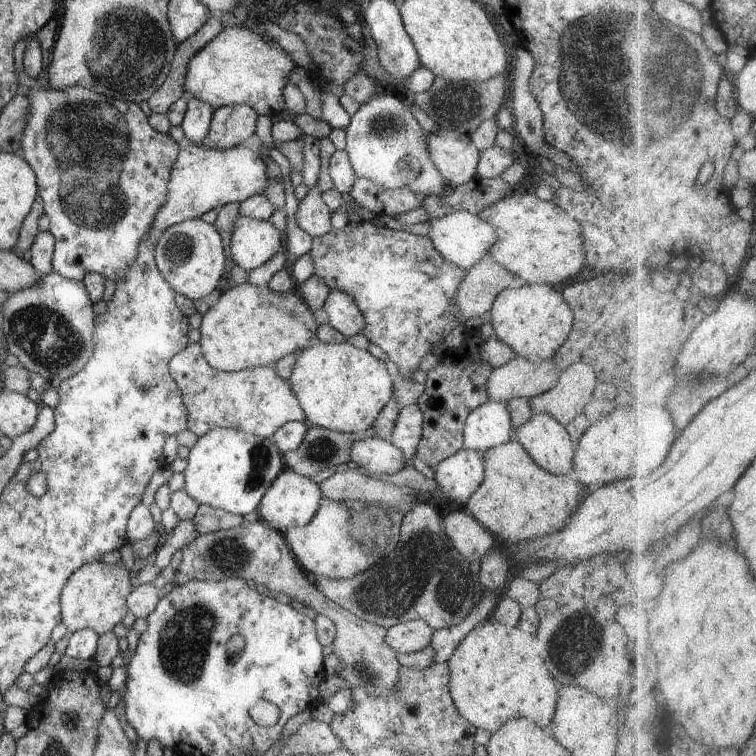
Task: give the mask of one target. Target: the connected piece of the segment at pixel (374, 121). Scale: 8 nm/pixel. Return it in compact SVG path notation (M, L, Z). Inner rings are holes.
M376 94L351 117L345 128L346 152L358 177L387 189L406 187L426 197L442 197L450 186L433 163L427 143L428 132L412 115L408 99L397 94Z

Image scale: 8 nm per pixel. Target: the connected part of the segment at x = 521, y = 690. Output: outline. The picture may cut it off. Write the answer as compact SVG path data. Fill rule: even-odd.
M498 621L486 622L473 628L454 649L447 660L449 693L457 712L476 728L491 733L497 731L509 718L526 717L542 728L550 728L558 700L558 683L552 678L544 660L538 656L536 638L520 627L509 627Z

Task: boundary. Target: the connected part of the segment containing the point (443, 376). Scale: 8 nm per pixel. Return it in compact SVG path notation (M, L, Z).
M466 329L461 346L448 348L441 354L438 366L427 372L426 389L417 401L423 414L421 441L407 462L426 478L433 478L437 464L463 448L463 428L467 416L489 401L486 383L493 368L481 359L483 341L478 330Z

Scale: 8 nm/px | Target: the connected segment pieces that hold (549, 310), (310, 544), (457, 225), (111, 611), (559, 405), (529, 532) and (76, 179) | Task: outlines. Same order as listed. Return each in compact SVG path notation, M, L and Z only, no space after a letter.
M523 284L504 289L494 299L487 315L494 334L518 357L540 364L551 359L566 342L574 324L572 309L552 285Z
M323 496L312 520L303 527L287 528L283 537L299 567L311 579L318 575L345 579L370 568L396 548L404 515L404 511L380 503L337 501Z
M456 211L453 214L444 215L430 222L428 236L434 243L436 250L443 256L444 260L462 267L464 271L472 268L489 254L490 247L495 243L497 234L495 228L481 219L477 213L470 211Z
M94 561L75 570L63 586L60 595L61 622L71 633L92 629L99 635L113 631L116 624L124 620L129 610L126 597L135 589L134 575L130 576L123 561L120 564Z
M574 363L561 372L558 382L544 394L529 400L533 414L546 413L566 426L592 398L596 386L594 369L586 363Z
M517 440L492 447L483 455L485 475L482 484L464 504L464 509L484 528L487 528L498 541L509 544L523 543L541 536L560 532L568 522L570 515L577 509L578 493L582 485L576 478L553 475L540 468Z
M23 71L20 73L18 82L28 88L27 97L30 103L29 116L27 117L27 125L21 138L21 150L19 153L26 159L30 168L34 171L39 198L43 202L43 211L50 219L49 231L56 239L52 259L54 272L74 281L82 281L90 273L104 275L106 279L114 280L116 283L121 281L127 273L127 268L136 260L140 241L150 232L151 224L154 222L159 208L166 204L168 181L171 177L173 164L178 158L181 144L176 142L168 133L159 133L157 130L154 130L138 103L111 99L79 86L57 91L46 83L44 77L37 81Z

